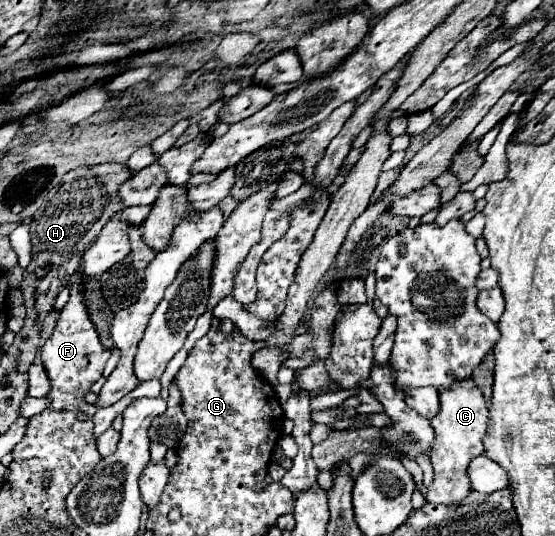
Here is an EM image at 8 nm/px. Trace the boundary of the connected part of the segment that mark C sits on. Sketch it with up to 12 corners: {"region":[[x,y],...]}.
{"region":[[473,379],[439,391],[431,503],[459,503],[483,453],[487,401]]}

